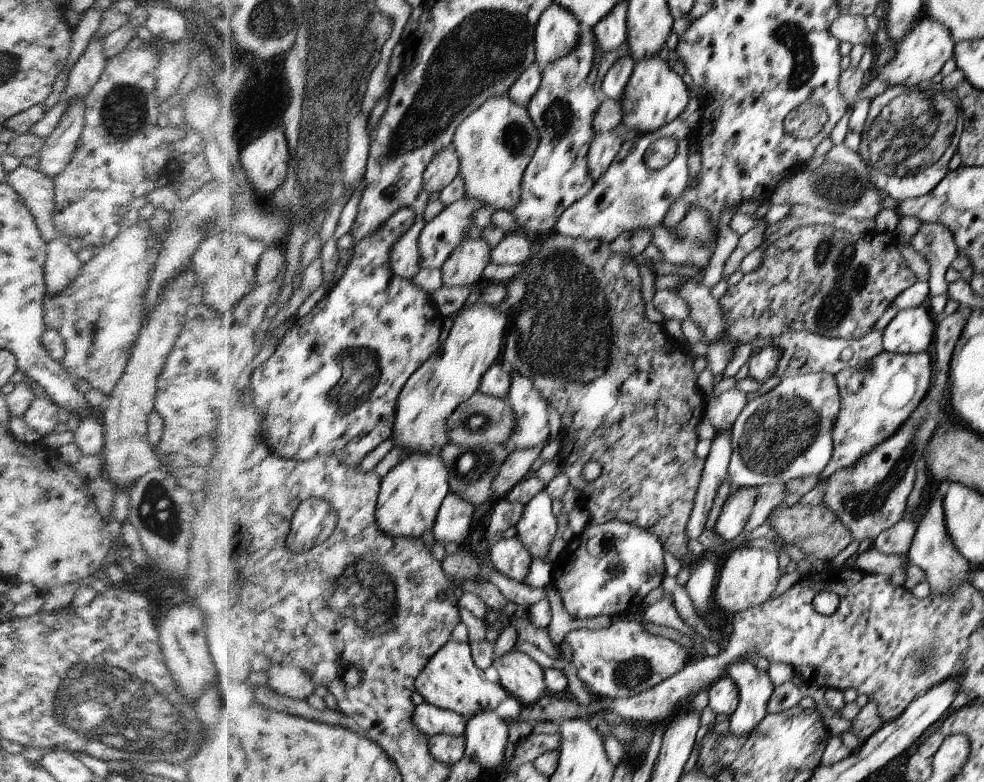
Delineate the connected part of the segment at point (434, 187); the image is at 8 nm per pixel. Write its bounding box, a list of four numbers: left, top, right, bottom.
[425,146,462,193]

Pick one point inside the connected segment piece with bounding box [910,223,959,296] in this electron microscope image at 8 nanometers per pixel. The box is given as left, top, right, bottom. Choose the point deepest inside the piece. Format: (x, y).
(934, 241)

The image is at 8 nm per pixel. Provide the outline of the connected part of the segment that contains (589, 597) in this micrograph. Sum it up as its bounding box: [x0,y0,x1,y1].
[553,520,666,618]

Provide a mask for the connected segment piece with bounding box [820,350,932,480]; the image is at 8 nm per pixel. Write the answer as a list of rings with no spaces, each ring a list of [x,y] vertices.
[[[883,350],[869,362],[865,371],[856,365],[836,374],[842,407],[833,427],[833,456],[820,479],[832,473],[854,467],[863,457],[890,439],[925,400],[932,380],[932,360],[926,353],[898,354]]]

